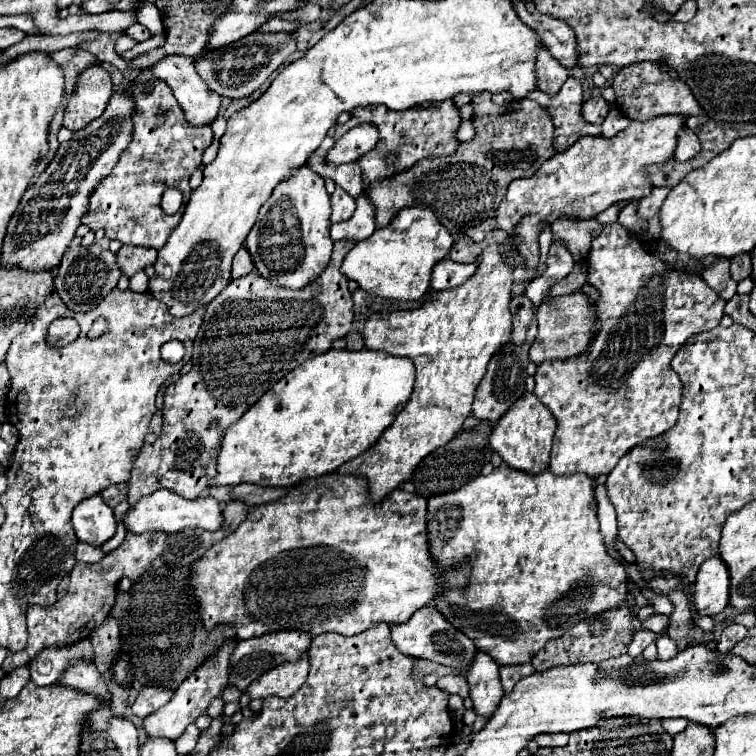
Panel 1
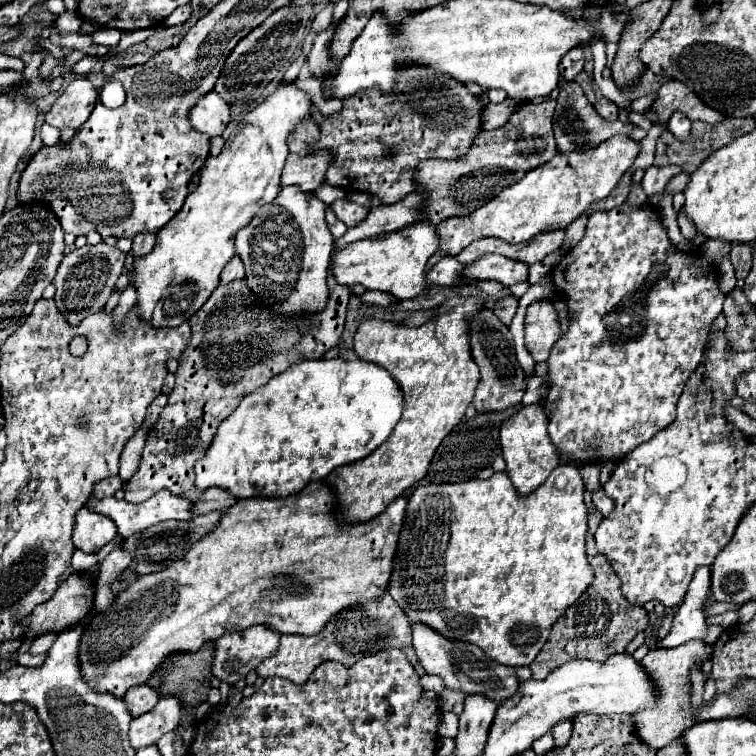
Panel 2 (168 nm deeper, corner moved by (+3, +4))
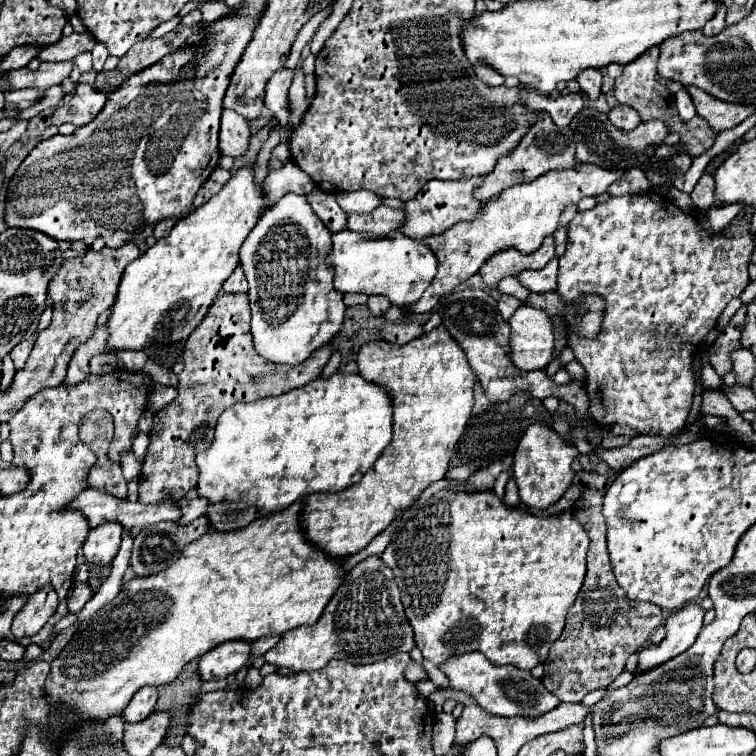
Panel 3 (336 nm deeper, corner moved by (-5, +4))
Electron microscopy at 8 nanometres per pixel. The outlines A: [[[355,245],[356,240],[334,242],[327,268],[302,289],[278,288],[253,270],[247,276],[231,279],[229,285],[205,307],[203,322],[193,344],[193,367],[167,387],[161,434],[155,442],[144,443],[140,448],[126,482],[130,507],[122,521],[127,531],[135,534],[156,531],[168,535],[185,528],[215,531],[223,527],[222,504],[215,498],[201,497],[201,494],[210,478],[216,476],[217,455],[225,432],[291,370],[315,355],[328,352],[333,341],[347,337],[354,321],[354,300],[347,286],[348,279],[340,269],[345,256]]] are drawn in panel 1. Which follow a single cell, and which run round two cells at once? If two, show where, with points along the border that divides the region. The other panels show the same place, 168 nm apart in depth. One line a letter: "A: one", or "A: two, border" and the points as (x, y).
A: two, border (200, 497), (185, 498), (171, 489), (161, 488), (141, 496), (130, 506)

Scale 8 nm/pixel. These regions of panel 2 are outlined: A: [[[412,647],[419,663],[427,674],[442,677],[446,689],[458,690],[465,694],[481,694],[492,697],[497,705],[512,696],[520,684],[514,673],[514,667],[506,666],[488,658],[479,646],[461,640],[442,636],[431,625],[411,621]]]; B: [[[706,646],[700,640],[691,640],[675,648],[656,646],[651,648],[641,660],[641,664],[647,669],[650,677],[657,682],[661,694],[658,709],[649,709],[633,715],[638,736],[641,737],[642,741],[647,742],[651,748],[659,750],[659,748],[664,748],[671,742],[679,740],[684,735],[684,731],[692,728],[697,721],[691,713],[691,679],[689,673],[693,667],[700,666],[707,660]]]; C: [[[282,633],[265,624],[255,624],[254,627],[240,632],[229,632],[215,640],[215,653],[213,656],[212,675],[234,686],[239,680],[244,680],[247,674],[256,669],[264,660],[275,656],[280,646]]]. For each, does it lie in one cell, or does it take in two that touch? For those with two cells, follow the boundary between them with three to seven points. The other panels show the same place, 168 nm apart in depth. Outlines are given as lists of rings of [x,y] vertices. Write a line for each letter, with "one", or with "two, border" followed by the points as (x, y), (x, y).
A: one
B: one
C: one

